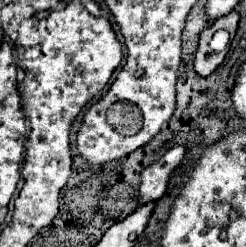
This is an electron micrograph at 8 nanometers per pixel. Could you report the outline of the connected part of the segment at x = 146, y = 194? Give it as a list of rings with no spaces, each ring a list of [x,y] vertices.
[[[175,144],[157,162],[153,162],[151,166],[147,166],[141,172],[141,188],[139,188],[141,198],[139,198],[139,204],[149,202],[149,200],[157,202],[165,194],[167,184],[171,180],[171,174],[175,172],[175,168],[185,158],[185,152],[187,152],[187,148],[183,144]]]

